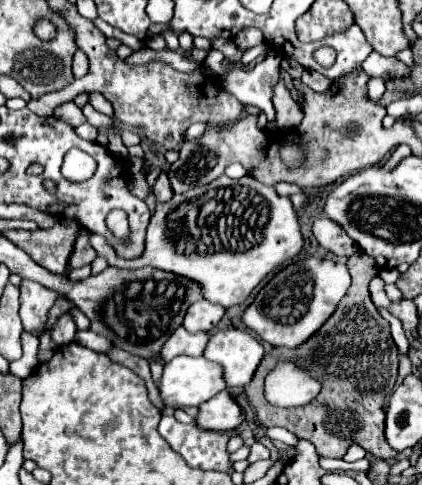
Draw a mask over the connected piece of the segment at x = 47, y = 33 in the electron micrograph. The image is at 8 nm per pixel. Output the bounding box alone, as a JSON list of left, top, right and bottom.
[34,19,56,40]

